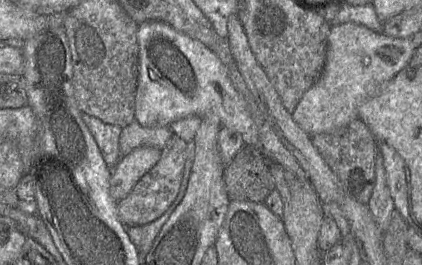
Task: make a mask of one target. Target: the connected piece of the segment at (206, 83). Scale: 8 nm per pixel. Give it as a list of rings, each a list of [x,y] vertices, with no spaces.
[[[162,21],[139,23],[137,39],[136,121],[145,127],[170,126],[185,117],[215,113],[222,127],[239,132],[246,145],[258,145],[257,128],[248,104],[232,85],[225,65],[214,52]]]

